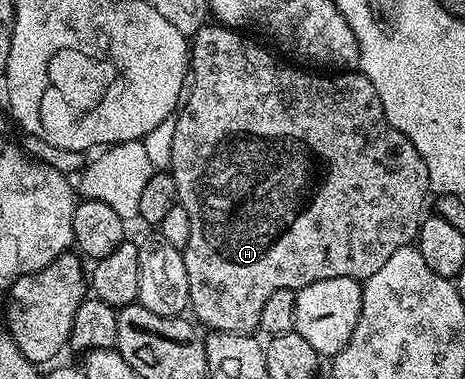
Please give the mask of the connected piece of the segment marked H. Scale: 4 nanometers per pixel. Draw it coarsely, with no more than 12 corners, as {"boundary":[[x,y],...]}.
{"boundary":[[220,23],[168,172],[189,309],[416,242],[427,163],[360,71]]}

